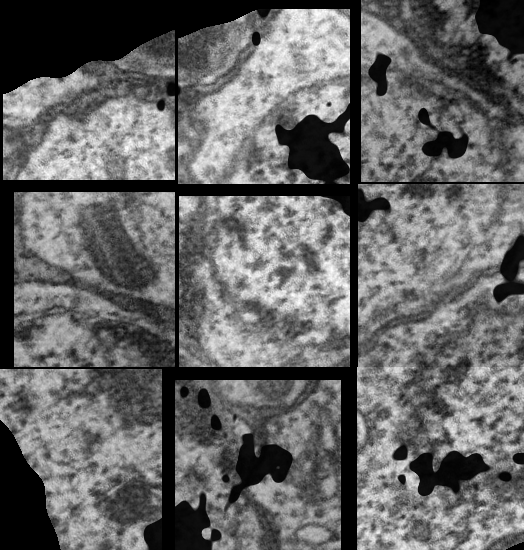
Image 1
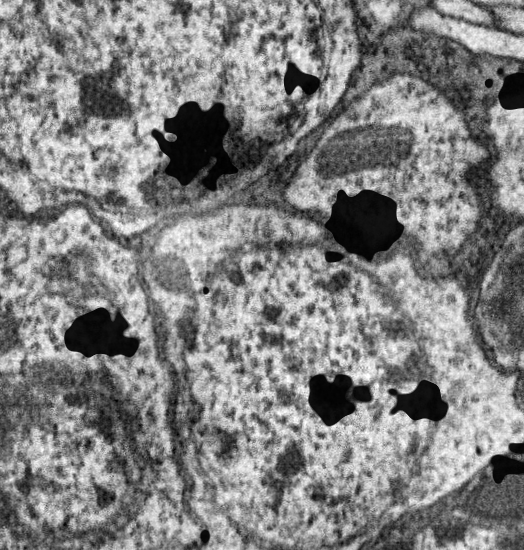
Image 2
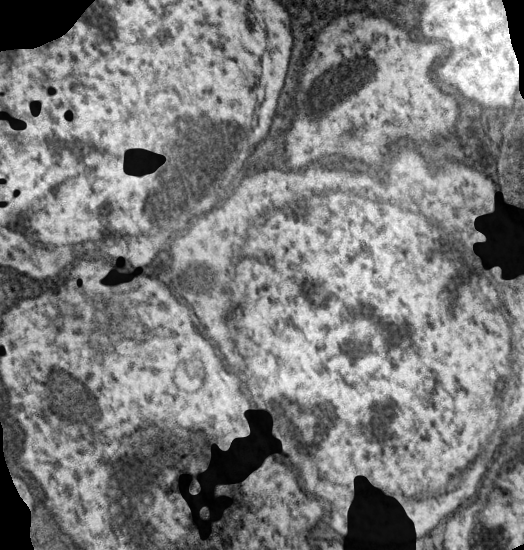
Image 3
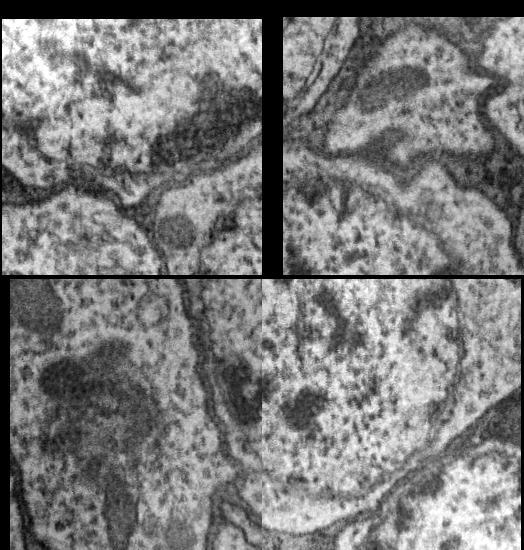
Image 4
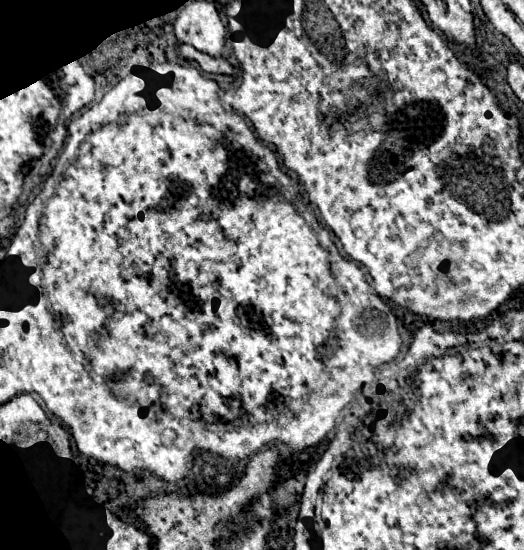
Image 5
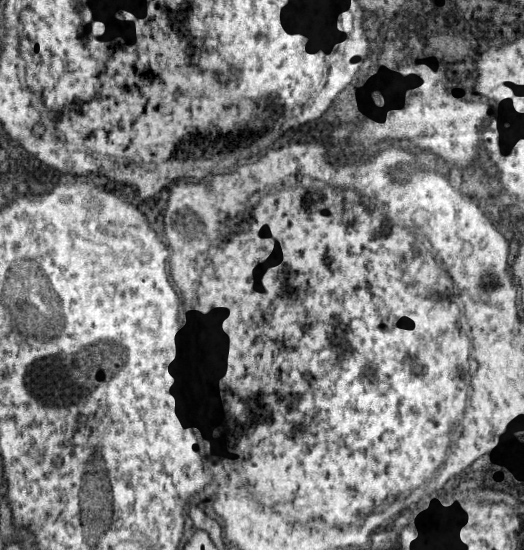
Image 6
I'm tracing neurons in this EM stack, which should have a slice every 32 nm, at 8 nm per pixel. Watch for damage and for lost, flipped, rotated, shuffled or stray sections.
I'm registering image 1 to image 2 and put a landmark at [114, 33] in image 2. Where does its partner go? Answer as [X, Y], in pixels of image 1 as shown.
[69, 514]

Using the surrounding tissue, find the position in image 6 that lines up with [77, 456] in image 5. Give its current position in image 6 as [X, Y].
[511, 243]

